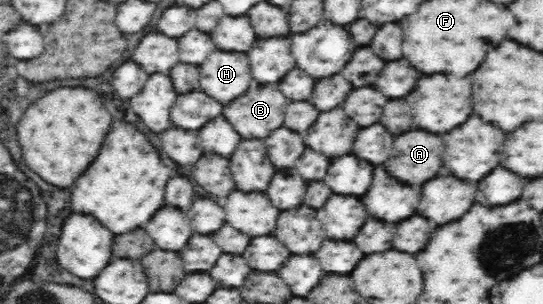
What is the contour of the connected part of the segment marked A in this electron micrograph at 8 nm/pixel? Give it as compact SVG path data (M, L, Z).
M424 130L406 132L394 140L394 148L398 154L384 162L390 176L408 184L424 184L438 174L444 150L438 134Z

